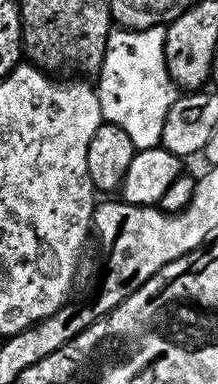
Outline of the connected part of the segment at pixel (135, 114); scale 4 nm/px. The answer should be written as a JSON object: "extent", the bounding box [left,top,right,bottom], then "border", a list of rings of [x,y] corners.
{"extent":[94,26,178,149],"border":[[[119,26],[113,27],[106,42],[105,54],[100,61],[100,68],[98,71],[98,78],[100,81],[95,81],[94,87],[96,90],[96,97],[100,103],[100,118],[103,123],[113,124],[114,126],[122,126],[122,131],[128,135],[130,142],[134,142],[136,149],[144,148],[158,148],[160,147],[160,139],[162,138],[162,126],[166,123],[166,113],[170,111],[170,106],[174,106],[178,95],[176,83],[170,78],[170,74],[166,70],[166,54],[164,47],[166,46],[166,34],[164,28],[157,26],[150,29],[128,29]]]}

